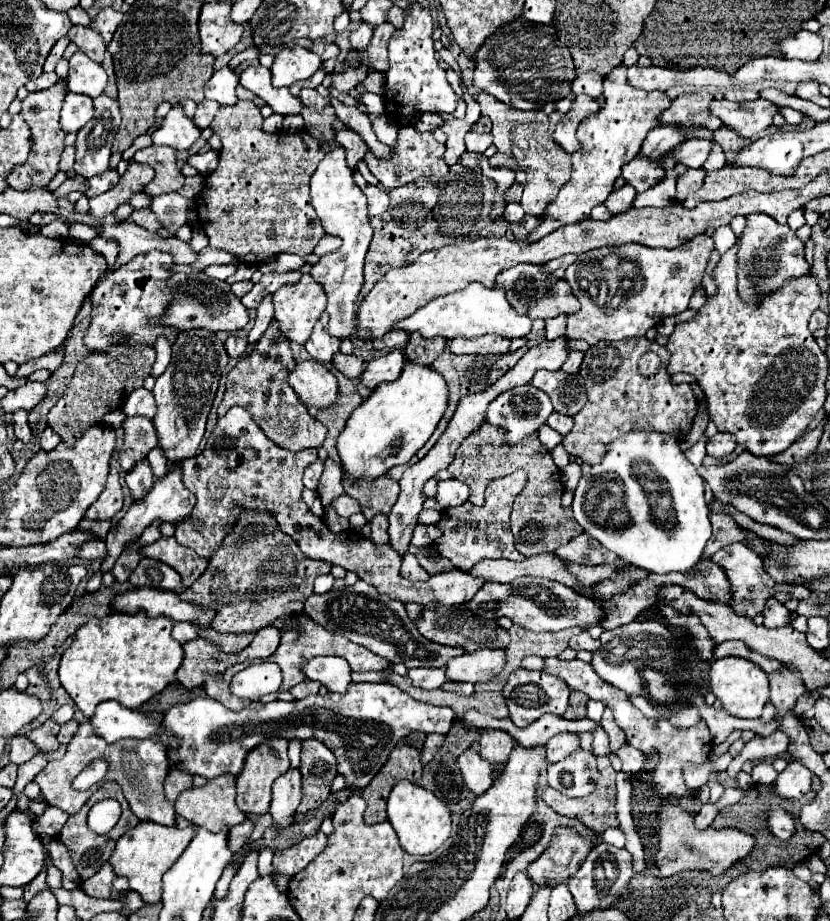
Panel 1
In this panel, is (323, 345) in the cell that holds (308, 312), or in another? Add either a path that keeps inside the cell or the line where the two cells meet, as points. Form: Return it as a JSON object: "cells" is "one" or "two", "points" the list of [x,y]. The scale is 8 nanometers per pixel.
{"cells":"two","points":[[304,345],[311,337],[319,318],[326,311]]}

